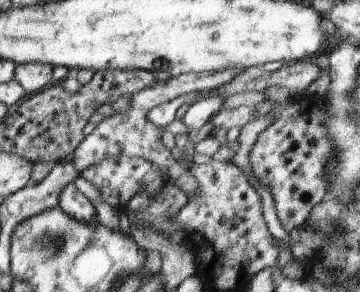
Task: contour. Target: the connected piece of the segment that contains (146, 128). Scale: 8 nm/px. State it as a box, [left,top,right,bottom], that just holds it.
[70,70,242,199]

